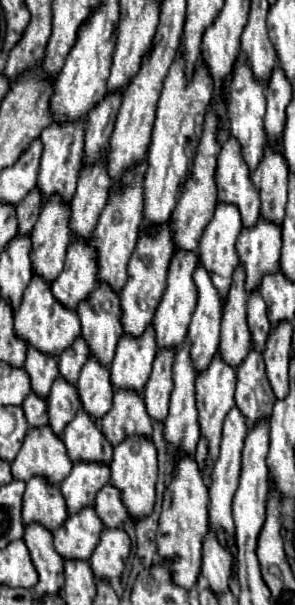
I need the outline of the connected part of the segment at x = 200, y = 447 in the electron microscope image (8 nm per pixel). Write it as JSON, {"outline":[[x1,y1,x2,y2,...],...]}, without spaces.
{"outline":[[201,436,201,440,197,442,197,450,195,450,195,460,197,460,197,464,199,464,199,470,205,468,207,452,209,452,209,448,207,448,207,440]]}

